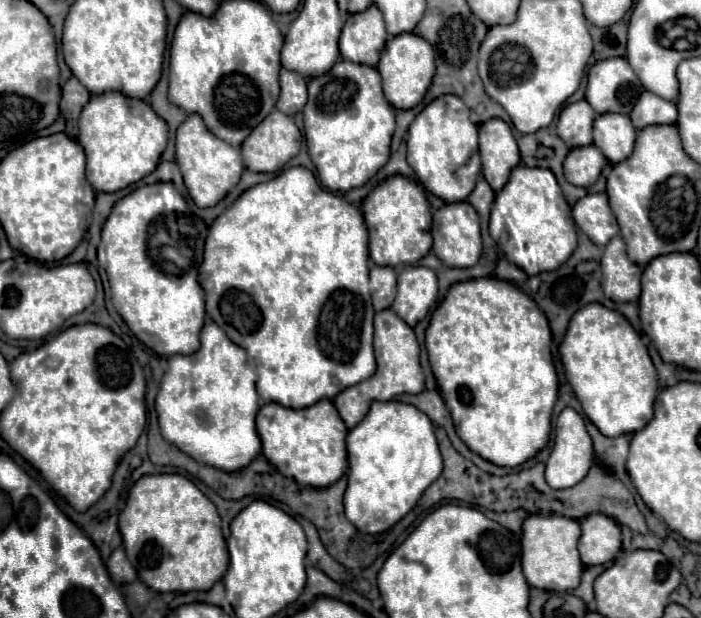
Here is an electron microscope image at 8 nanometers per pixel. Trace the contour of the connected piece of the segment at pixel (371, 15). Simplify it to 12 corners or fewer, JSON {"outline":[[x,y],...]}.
{"outline":[[373,4],[341,30],[341,58],[375,66],[385,46]]}

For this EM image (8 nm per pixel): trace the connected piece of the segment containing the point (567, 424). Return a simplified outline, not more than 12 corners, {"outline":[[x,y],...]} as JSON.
{"outline":[[565,408],[545,464],[551,488],[581,482],[593,462],[583,418]]}

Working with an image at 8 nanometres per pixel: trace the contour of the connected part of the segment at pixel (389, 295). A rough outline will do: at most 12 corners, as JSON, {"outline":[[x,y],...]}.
{"outline":[[389,266],[371,268],[375,310],[393,304],[397,274]]}

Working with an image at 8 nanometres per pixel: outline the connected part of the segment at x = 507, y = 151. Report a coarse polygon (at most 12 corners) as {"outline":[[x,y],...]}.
{"outline":[[505,120],[479,126],[485,180],[499,192],[521,162]]}

